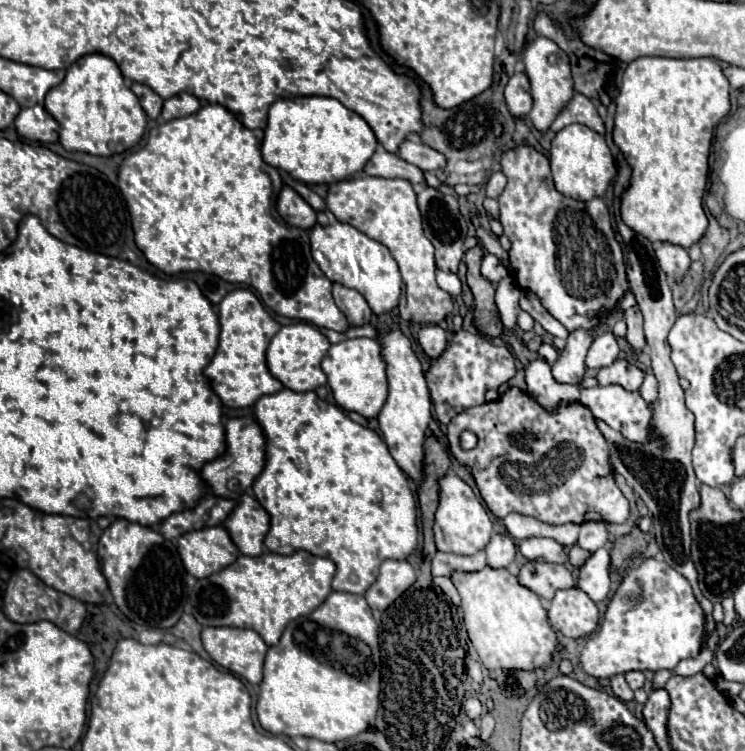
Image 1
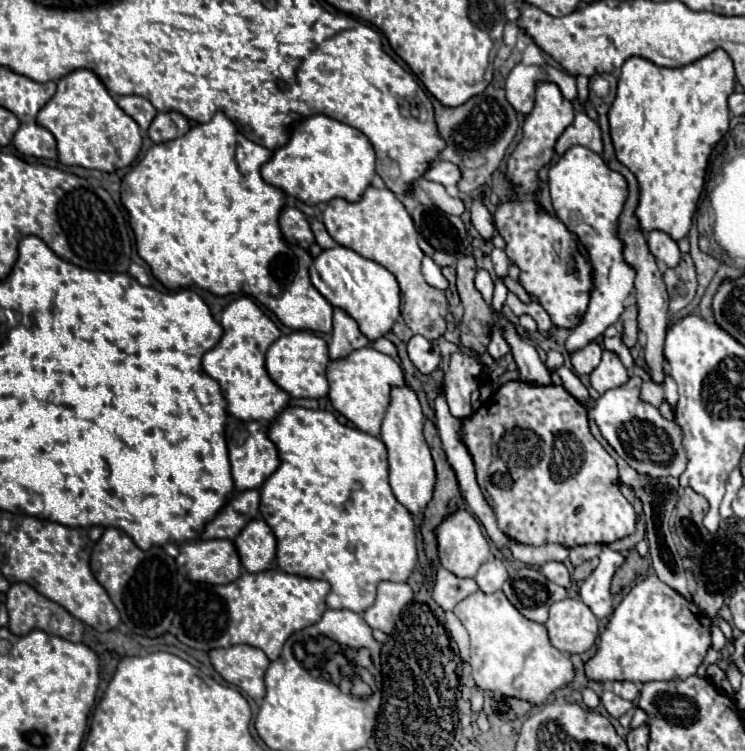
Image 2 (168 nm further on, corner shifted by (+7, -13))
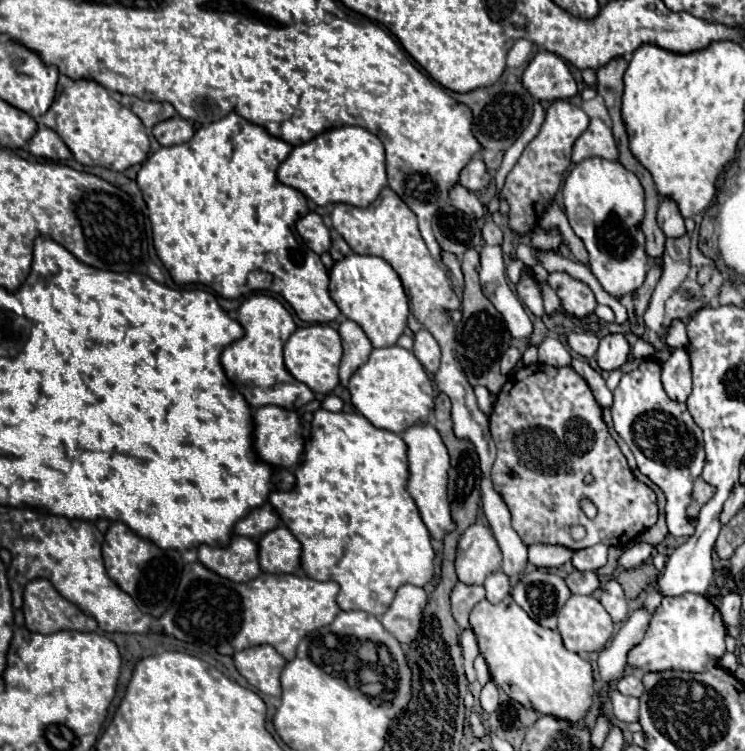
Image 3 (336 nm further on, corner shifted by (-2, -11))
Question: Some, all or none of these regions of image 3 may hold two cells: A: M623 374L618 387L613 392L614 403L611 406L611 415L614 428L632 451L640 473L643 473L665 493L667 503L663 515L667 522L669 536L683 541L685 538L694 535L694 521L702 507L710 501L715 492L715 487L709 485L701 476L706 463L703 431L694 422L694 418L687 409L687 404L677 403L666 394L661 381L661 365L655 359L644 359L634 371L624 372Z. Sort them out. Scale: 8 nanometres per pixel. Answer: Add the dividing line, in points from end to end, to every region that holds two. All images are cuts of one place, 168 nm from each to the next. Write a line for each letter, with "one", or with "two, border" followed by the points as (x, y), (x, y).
A: two, border (700, 476), (692, 483), (692, 497), (686, 507), (686, 515), (693, 521)

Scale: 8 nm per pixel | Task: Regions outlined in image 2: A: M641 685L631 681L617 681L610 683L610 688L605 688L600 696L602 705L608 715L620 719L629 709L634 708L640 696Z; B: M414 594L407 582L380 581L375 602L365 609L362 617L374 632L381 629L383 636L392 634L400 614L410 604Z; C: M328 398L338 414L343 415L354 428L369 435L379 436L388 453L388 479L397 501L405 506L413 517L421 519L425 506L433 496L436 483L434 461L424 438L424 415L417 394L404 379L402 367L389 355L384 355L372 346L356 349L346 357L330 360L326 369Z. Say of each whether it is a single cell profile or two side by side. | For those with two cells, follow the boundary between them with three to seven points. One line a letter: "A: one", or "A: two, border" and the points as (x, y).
A: two, border (610, 688), (615, 694), (635, 703)
B: one
C: two, border (405, 384), (396, 385), (390, 389), (389, 402), (382, 416), (379, 435)

